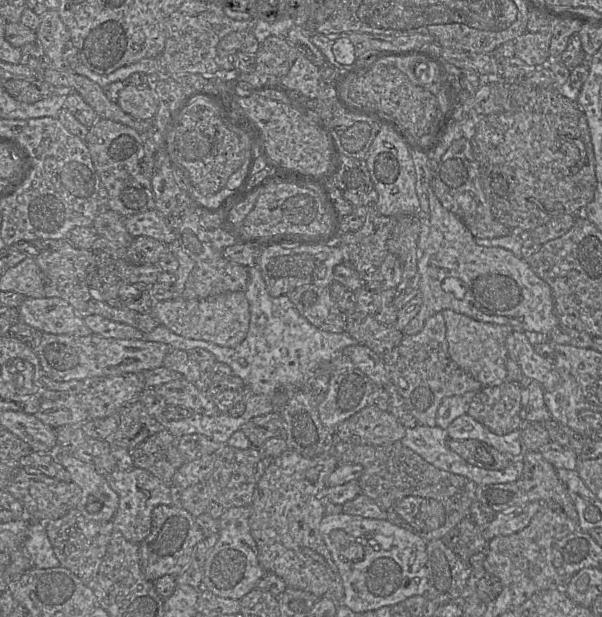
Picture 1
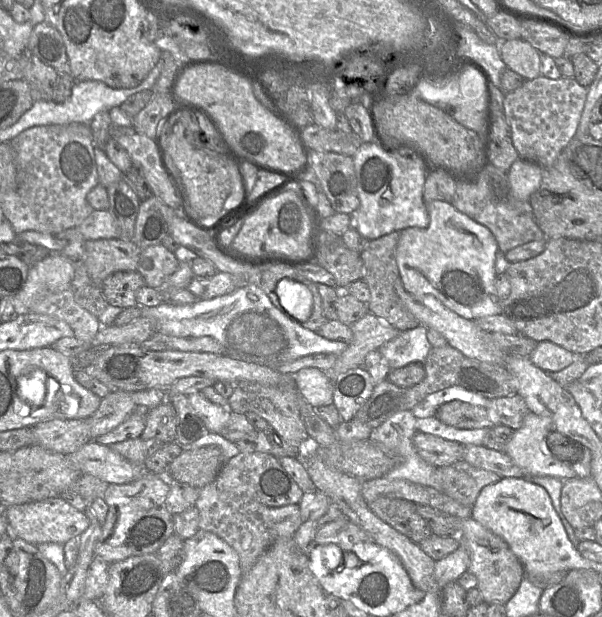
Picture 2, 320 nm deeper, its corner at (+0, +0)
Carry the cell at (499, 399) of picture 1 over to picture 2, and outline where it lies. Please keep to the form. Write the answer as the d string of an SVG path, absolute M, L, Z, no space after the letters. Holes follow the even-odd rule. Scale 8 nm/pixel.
M460 400L441 405L435 417L442 423L458 429L492 428L496 424L484 406L472 405Z

